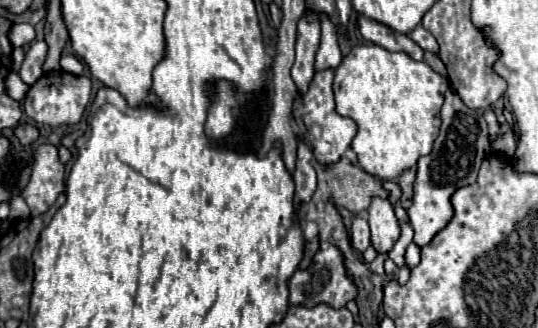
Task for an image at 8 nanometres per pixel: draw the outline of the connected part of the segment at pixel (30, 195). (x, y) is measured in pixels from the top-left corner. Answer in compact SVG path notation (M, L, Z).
M39 145L33 153L33 165L31 165L31 181L29 185L21 191L21 197L31 209L31 215L43 215L57 199L59 193L65 191L65 165L57 157L57 147L53 145Z

